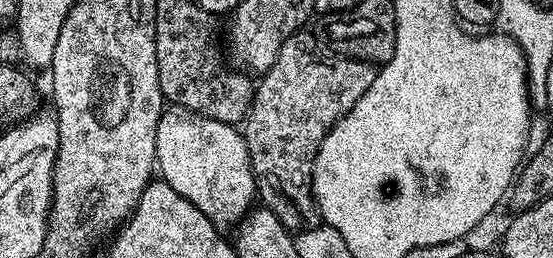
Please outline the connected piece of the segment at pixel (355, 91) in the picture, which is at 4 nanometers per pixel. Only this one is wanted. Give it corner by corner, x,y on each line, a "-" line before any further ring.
303,30
292,34
284,46
280,46
280,54
276,54
276,62
266,72
261,73
254,90
254,102
244,121
244,135
251,160
251,172
255,178
257,199
265,208
272,210
276,218
286,228
301,230
319,223
320,217
316,209
316,201
312,191
314,178
314,159
318,153
320,142
364,98
364,90
372,86
378,76
378,68
368,62
360,62
350,54
339,54
327,50
314,37
313,31

